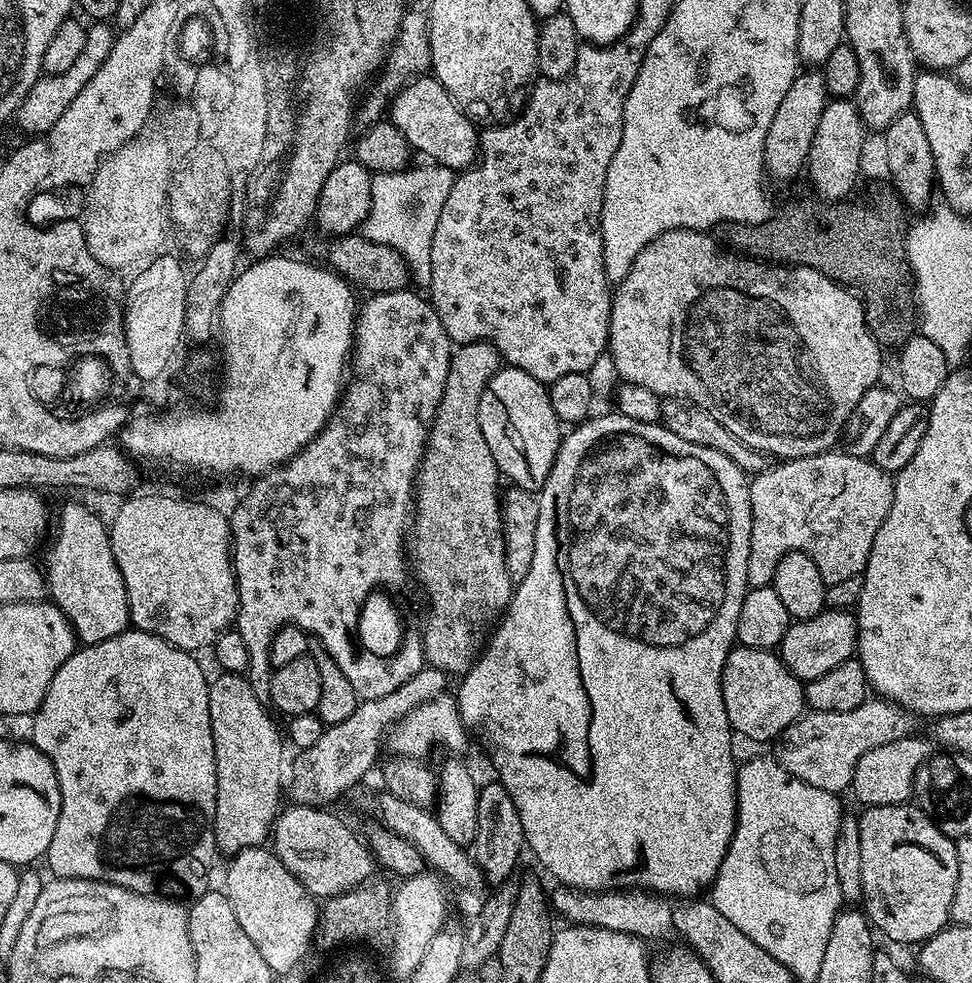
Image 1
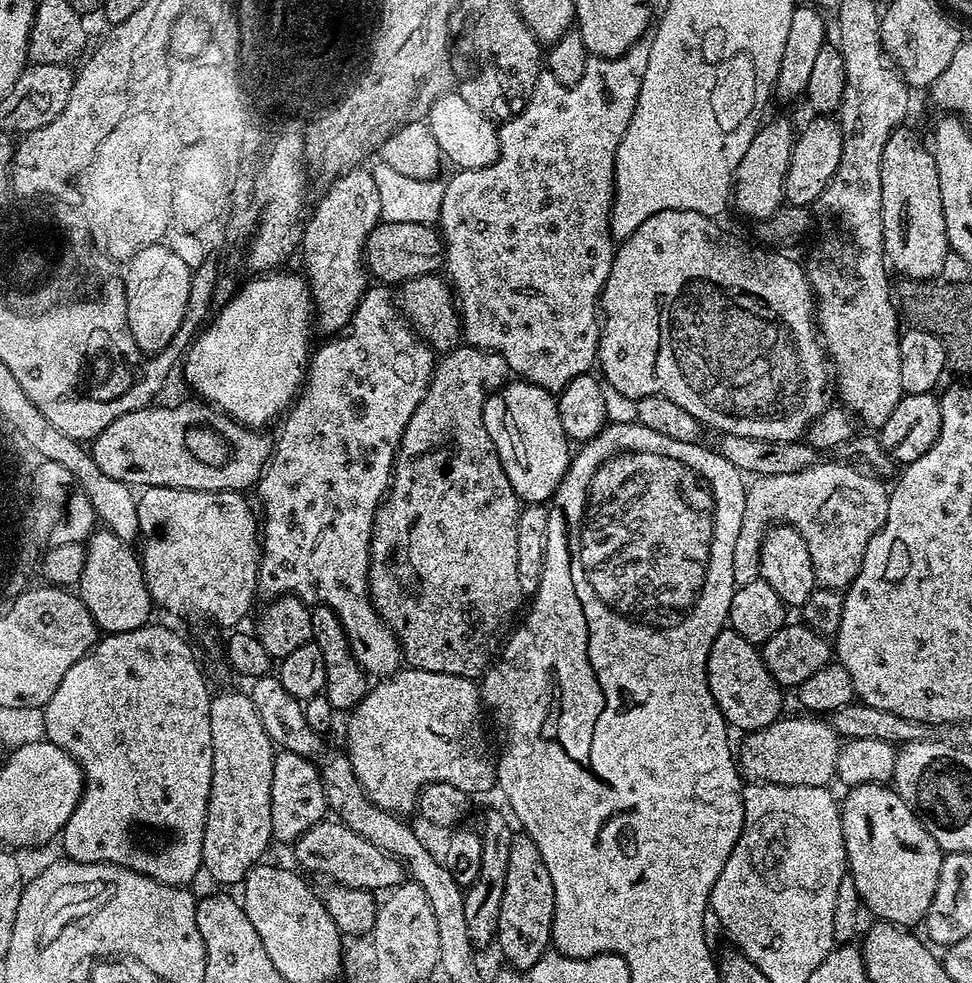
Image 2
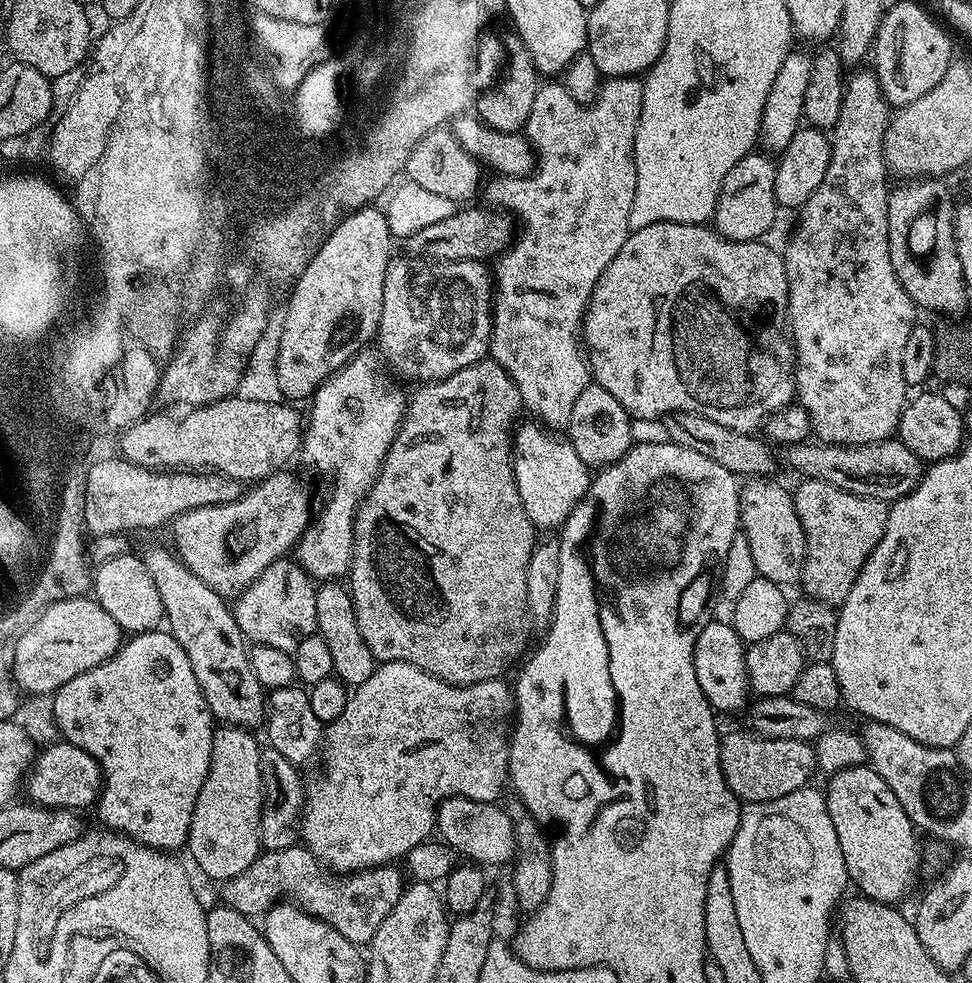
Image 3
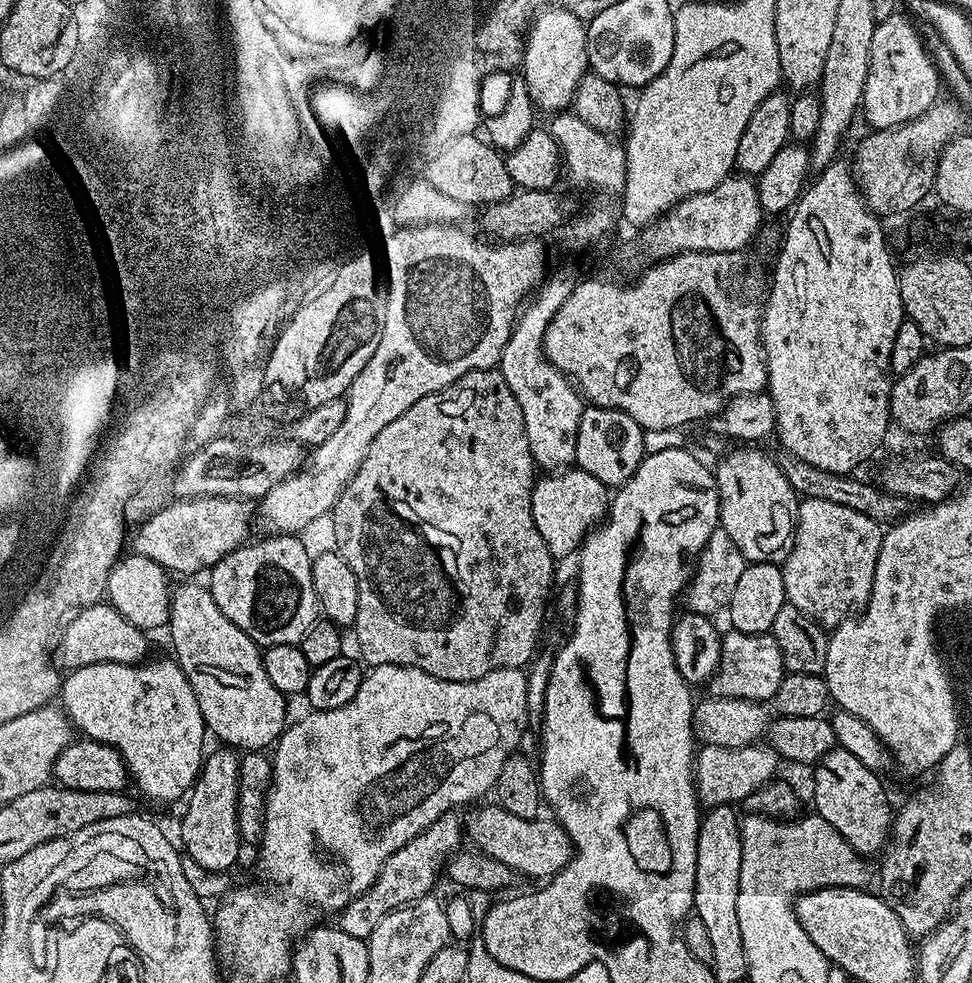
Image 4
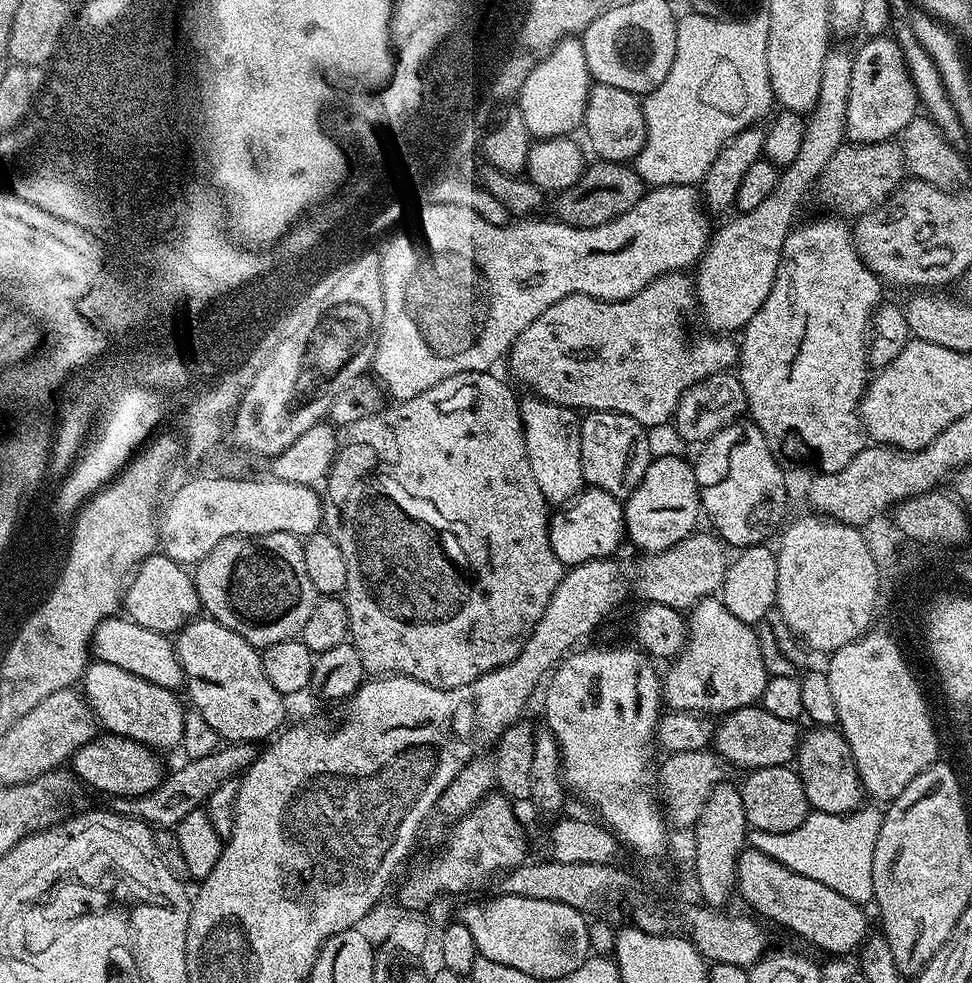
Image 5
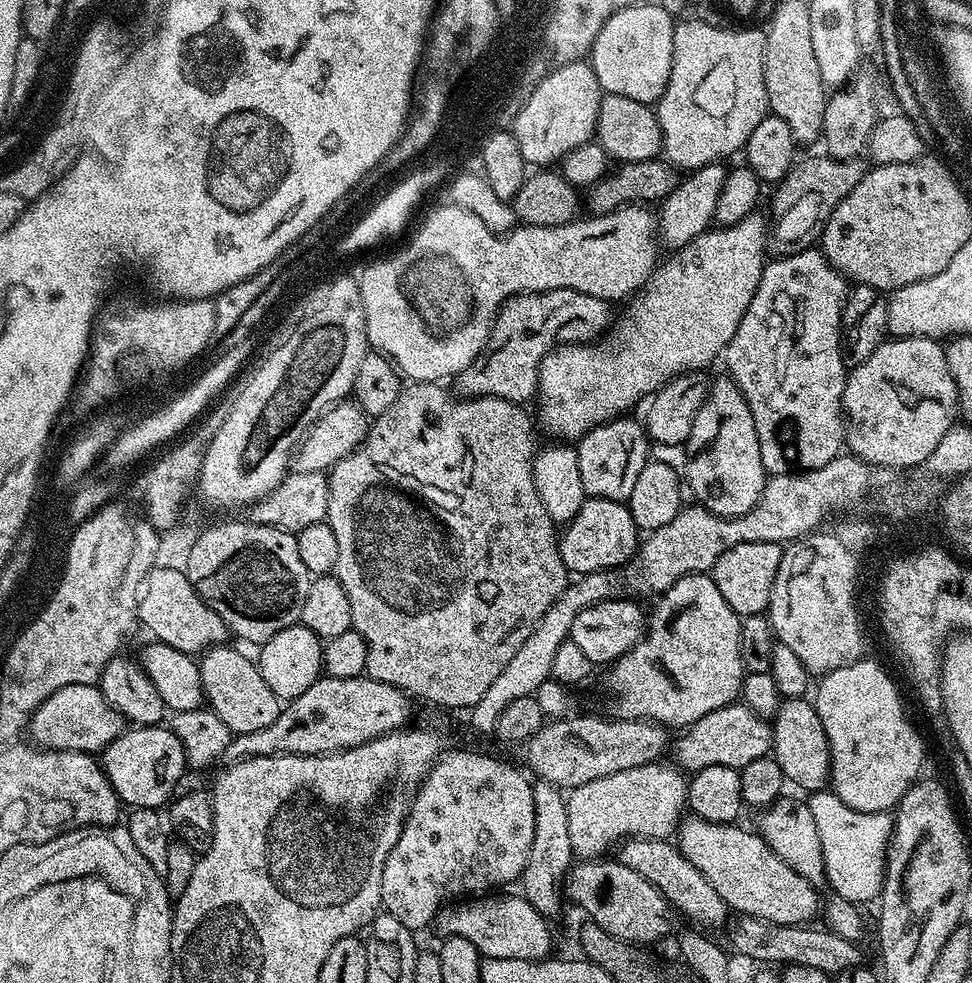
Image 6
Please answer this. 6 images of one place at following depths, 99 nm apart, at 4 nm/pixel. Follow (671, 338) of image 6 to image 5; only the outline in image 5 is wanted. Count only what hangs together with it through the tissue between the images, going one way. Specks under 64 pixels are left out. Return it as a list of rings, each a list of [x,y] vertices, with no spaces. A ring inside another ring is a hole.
[[[833,47],[826,54],[826,62],[822,62],[822,83],[818,89],[818,102],[807,113],[802,134],[802,147],[798,149],[798,158],[790,162],[780,172],[776,189],[762,201],[754,210],[733,215],[729,224],[724,224],[720,229],[711,233],[708,246],[700,255],[694,268],[694,283],[696,285],[696,298],[701,317],[711,331],[717,334],[736,334],[748,325],[750,318],[762,310],[762,302],[766,302],[770,295],[770,286],[774,286],[774,278],[778,274],[778,262],[784,240],[794,227],[792,219],[804,200],[804,195],[813,189],[816,180],[826,170],[826,162],[834,158],[834,150],[838,150],[845,143],[844,127],[846,126],[846,106],[850,98],[850,82],[852,81],[853,53],[843,52],[842,49]]]

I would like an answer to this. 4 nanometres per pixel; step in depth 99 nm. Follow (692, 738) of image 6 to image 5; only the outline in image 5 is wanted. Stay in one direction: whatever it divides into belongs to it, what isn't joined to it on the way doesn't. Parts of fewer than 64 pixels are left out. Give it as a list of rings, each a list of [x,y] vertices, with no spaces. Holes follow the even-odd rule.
[[[763,706],[739,708],[727,713],[714,728],[714,751],[721,760],[743,770],[791,765],[796,759],[796,748],[802,735],[801,725],[795,720],[777,718]]]

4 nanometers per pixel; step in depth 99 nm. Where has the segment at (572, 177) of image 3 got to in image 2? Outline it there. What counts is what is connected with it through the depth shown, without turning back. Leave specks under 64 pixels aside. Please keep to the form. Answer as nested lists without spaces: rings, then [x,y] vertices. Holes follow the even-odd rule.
[[[641,42],[635,44],[624,56],[619,56],[614,60],[589,59],[588,72],[572,88],[558,83],[551,72],[541,71],[528,105],[511,120],[503,121],[499,125],[500,157],[495,163],[482,170],[457,171],[455,173],[457,176],[442,188],[444,197],[438,221],[438,231],[443,239],[442,268],[458,301],[463,339],[471,347],[482,348],[486,352],[500,353],[502,358],[506,358],[509,369],[519,379],[527,380],[529,384],[536,384],[553,394],[563,392],[571,380],[591,373],[598,360],[602,327],[602,297],[608,275],[618,255],[617,245],[615,243],[612,245],[614,233],[611,217],[613,201],[616,198],[616,151],[636,114],[638,96],[642,90],[649,58],[650,43]]]

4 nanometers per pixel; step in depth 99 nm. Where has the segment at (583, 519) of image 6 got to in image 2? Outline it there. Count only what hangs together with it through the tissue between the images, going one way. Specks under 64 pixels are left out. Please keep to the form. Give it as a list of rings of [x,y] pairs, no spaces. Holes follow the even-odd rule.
[[[517,379],[515,382],[509,382],[499,394],[489,396],[484,403],[484,425],[486,434],[490,434],[490,438],[496,443],[496,453],[506,470],[506,478],[510,478],[510,486],[516,491],[516,497],[525,505],[547,505],[559,490],[574,455],[573,449],[568,449],[570,441],[566,430],[562,430],[557,397],[545,388],[529,384],[527,380]]]

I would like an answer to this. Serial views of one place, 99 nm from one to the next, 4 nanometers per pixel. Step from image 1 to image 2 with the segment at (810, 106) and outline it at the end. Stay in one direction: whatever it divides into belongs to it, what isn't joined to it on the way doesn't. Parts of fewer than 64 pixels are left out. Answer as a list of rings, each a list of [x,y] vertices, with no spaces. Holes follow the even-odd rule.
[[[772,120],[760,125],[755,142],[750,146],[746,158],[742,160],[734,177],[734,208],[744,216],[749,216],[752,222],[769,220],[775,212],[779,212],[785,207],[784,187],[786,186],[786,176],[790,170],[792,158],[792,148],[796,145],[798,135],[797,129],[792,129],[792,124],[788,120]]]

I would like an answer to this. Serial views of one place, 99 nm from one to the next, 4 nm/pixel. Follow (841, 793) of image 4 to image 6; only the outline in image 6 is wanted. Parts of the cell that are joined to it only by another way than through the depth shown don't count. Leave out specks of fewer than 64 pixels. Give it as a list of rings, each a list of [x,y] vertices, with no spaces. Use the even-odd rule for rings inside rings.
[[[788,698],[776,709],[775,716],[771,717],[772,751],[770,756],[776,760],[781,768],[783,779],[790,785],[797,784],[800,788],[808,788],[809,793],[827,789],[831,775],[831,748],[826,738],[826,730],[822,728],[822,718],[818,718],[818,710],[813,701],[808,698]]]

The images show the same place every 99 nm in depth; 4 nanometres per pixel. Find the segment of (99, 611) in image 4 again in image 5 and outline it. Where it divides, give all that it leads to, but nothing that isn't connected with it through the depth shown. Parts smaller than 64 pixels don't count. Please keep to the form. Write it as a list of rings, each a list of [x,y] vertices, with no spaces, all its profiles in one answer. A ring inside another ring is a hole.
[[[123,615],[111,616],[97,626],[90,652],[96,660],[110,662],[110,666],[122,666],[122,670],[138,678],[146,678],[146,682],[154,682],[154,686],[173,690],[185,687],[184,671],[176,657],[175,643],[165,633],[146,630],[146,626],[138,626]]]

